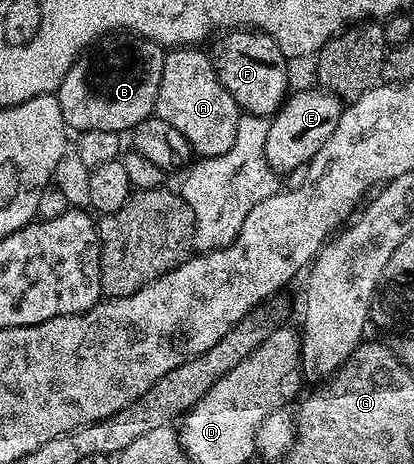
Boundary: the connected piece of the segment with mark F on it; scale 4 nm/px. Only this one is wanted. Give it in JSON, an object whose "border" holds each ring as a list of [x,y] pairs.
{"border":[[[230,29],[209,44],[208,54],[216,77],[220,77],[220,85],[232,93],[245,114],[267,117],[278,114],[291,90],[290,71],[286,68],[287,56],[282,54],[273,37],[253,29]]]}

